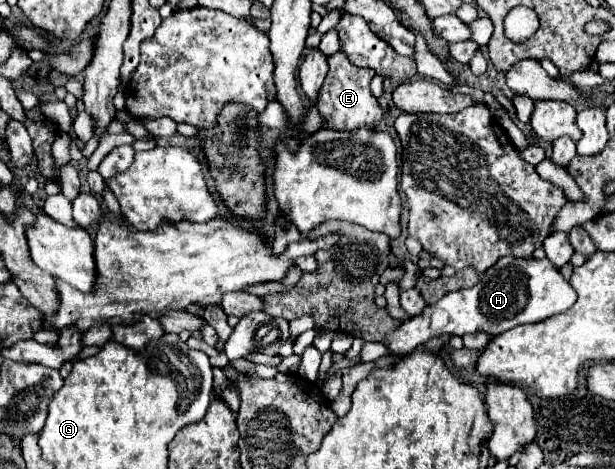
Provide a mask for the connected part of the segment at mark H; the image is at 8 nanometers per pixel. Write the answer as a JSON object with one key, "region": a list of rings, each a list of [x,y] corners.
{"region":[[[503,256],[483,274],[483,278],[475,286],[445,294],[439,302],[425,306],[425,310],[419,316],[405,320],[397,330],[389,332],[383,344],[387,346],[389,356],[399,358],[415,350],[417,346],[425,344],[429,338],[441,334],[463,336],[463,334],[487,332],[497,336],[519,324],[541,322],[545,318],[561,314],[569,310],[575,300],[577,294],[573,286],[569,284],[567,278],[563,278],[559,268],[553,266],[549,258],[537,260],[537,258]]]}

